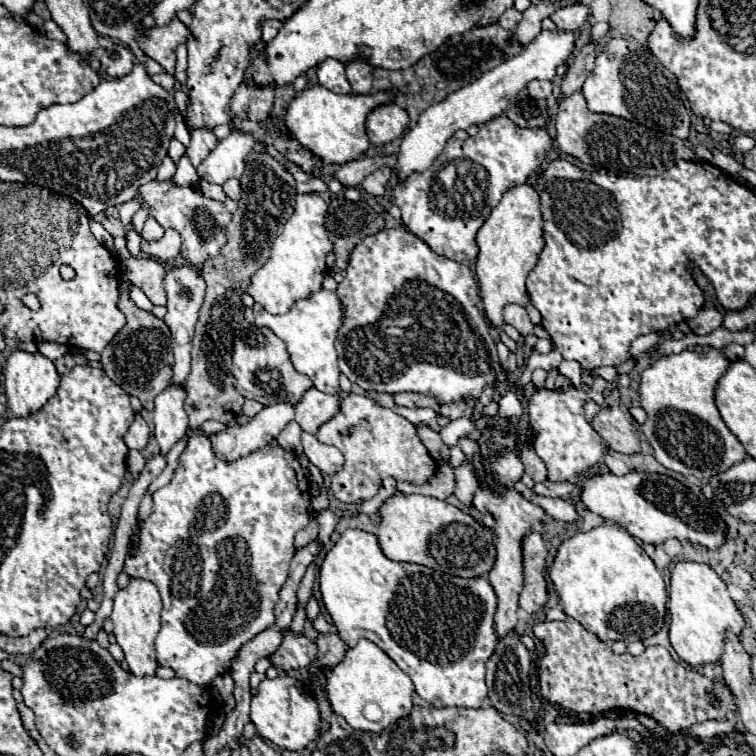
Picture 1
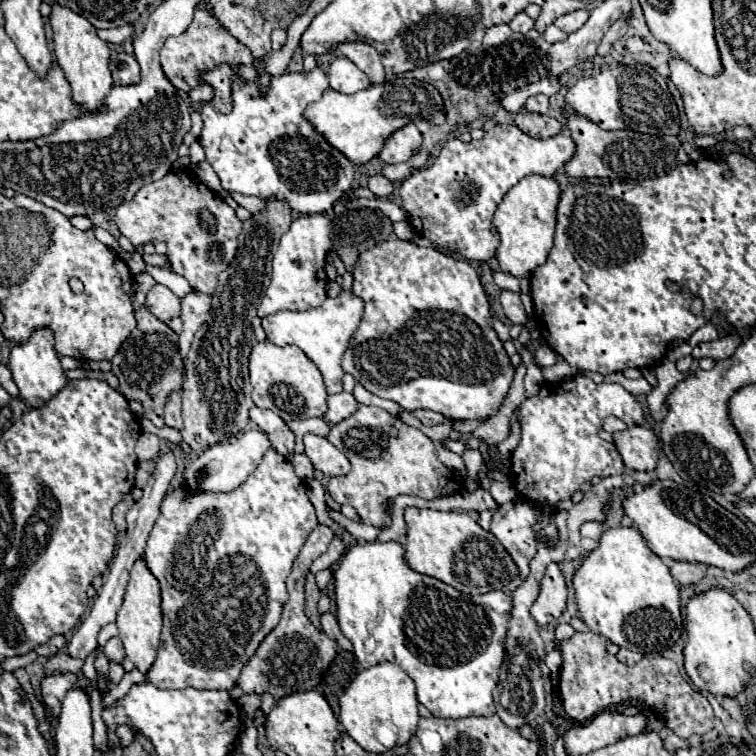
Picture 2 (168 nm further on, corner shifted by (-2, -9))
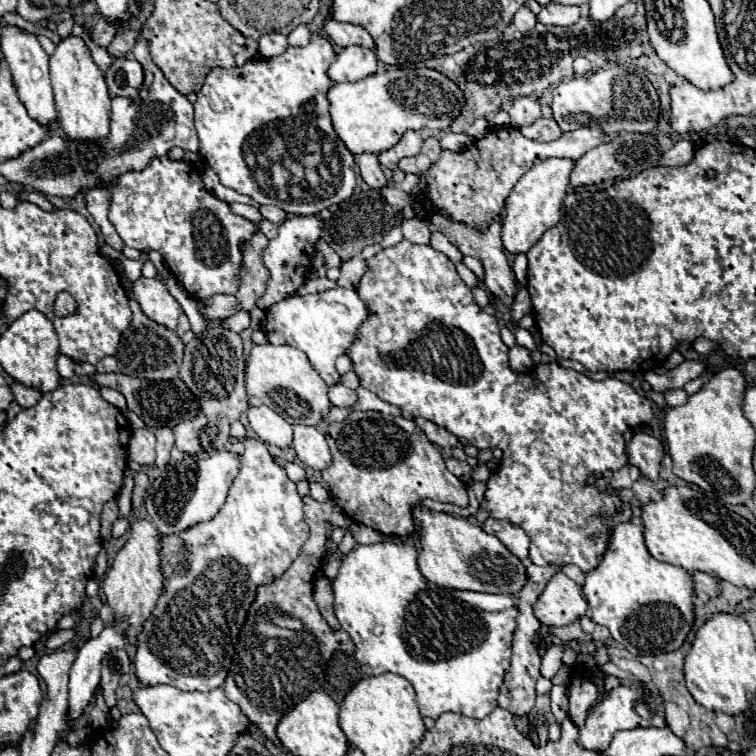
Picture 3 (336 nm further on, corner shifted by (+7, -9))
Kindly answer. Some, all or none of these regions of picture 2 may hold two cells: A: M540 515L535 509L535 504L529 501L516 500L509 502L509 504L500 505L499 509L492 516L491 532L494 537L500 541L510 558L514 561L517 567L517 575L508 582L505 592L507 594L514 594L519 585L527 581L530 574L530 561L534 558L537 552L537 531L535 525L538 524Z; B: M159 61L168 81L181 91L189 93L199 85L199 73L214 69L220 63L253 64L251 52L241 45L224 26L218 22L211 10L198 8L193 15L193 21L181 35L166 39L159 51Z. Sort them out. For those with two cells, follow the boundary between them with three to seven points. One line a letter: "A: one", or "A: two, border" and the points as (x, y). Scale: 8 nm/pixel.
A: one
B: one

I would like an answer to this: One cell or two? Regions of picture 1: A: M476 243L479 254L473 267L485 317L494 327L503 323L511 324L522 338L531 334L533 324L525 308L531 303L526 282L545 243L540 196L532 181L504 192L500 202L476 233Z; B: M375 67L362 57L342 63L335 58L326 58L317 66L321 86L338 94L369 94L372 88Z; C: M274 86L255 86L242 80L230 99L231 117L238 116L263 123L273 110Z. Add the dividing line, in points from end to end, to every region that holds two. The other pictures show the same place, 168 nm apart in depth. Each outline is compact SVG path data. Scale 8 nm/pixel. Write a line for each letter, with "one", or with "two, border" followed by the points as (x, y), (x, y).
A: two, border (524, 307), (517, 303), (509, 303), (501, 312), (504, 322)
B: two, border (345, 63), (345, 75), (351, 91)
C: one

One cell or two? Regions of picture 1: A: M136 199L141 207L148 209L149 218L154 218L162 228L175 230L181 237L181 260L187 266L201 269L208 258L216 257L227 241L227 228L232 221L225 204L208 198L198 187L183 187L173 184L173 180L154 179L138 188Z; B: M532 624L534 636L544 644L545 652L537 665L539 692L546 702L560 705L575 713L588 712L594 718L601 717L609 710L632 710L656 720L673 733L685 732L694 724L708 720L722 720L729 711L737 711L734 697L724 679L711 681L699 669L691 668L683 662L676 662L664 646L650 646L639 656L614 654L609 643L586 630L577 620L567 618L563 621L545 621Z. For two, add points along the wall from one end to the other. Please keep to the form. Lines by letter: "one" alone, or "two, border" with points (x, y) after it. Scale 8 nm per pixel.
A: one
B: one

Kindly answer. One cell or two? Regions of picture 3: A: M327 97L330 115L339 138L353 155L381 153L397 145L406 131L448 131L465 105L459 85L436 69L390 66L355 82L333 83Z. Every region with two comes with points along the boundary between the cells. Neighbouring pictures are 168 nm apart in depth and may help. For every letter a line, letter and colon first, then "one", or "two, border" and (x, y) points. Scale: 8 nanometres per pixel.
A: one

